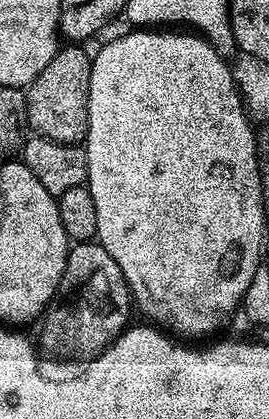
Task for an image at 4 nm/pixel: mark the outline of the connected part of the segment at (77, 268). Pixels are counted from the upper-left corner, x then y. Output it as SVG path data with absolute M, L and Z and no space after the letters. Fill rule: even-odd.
M97 241L75 243L67 252L65 273L63 280L59 282L59 294L41 316L43 328L39 331L39 339L37 335L38 346L42 350L44 347L51 355L94 356L123 334L131 311L133 315L131 291L127 288L121 269L117 269L117 261L113 261L113 257L109 257L109 253L105 253L105 249Z

